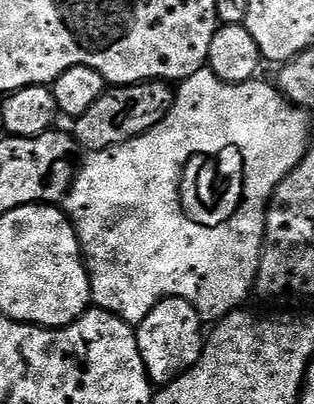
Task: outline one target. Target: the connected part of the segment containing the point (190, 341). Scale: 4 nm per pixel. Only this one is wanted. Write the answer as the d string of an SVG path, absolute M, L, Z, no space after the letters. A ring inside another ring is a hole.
M168 298L155 308L136 327L139 352L143 356L143 364L147 368L149 381L154 384L174 382L181 374L186 374L199 360L203 345L203 323L199 312L187 300Z

